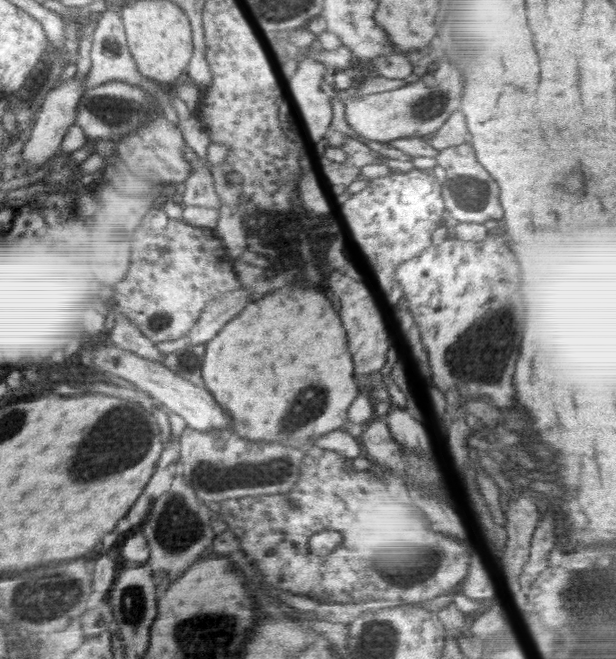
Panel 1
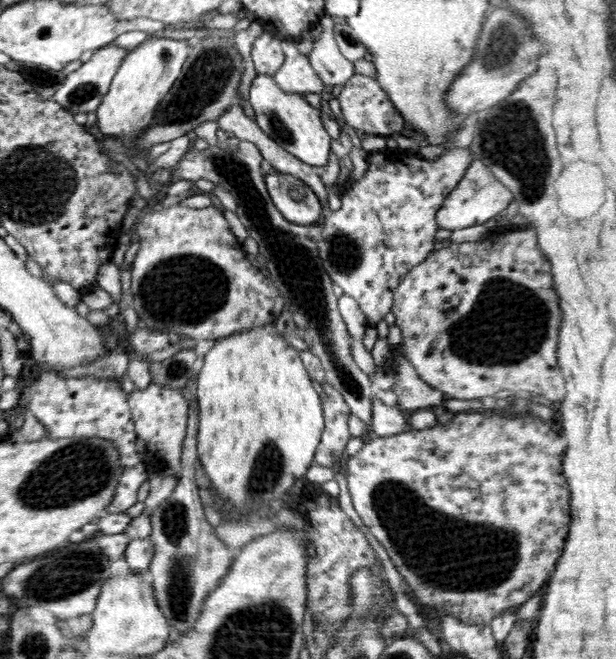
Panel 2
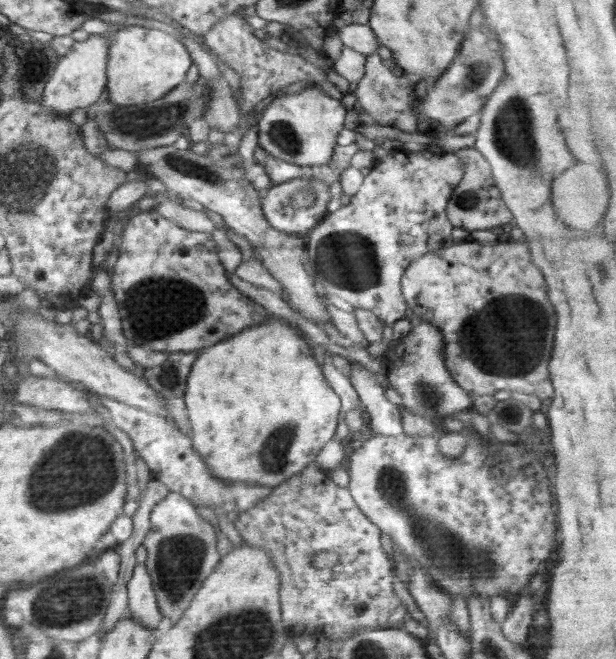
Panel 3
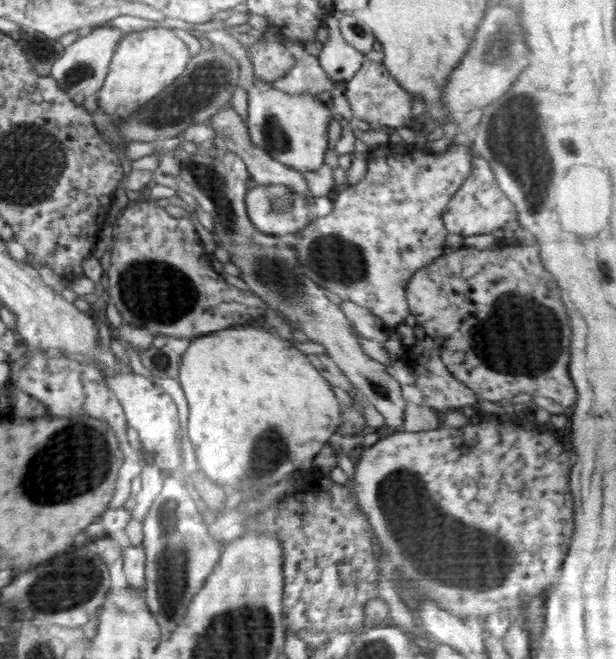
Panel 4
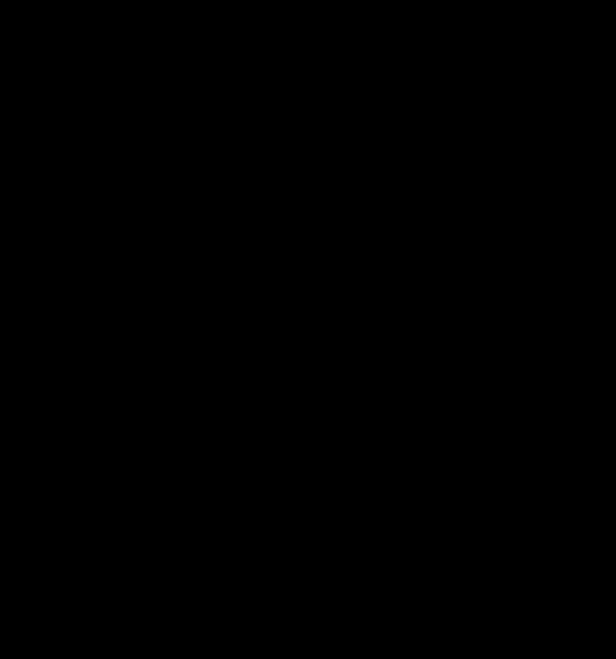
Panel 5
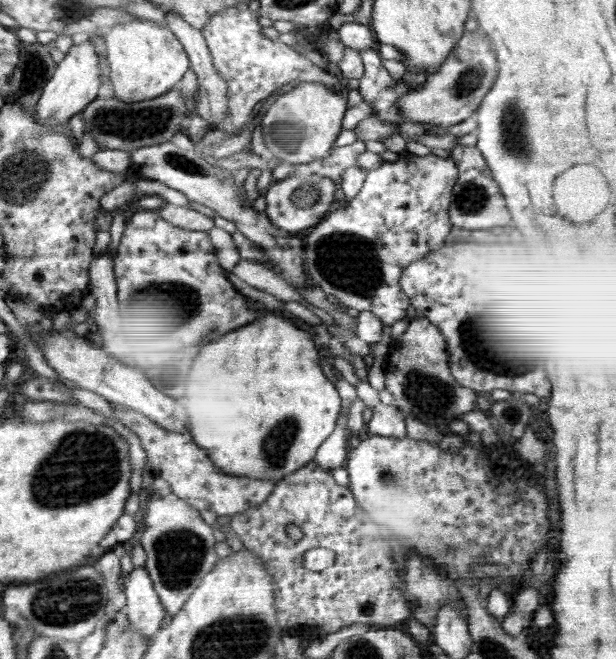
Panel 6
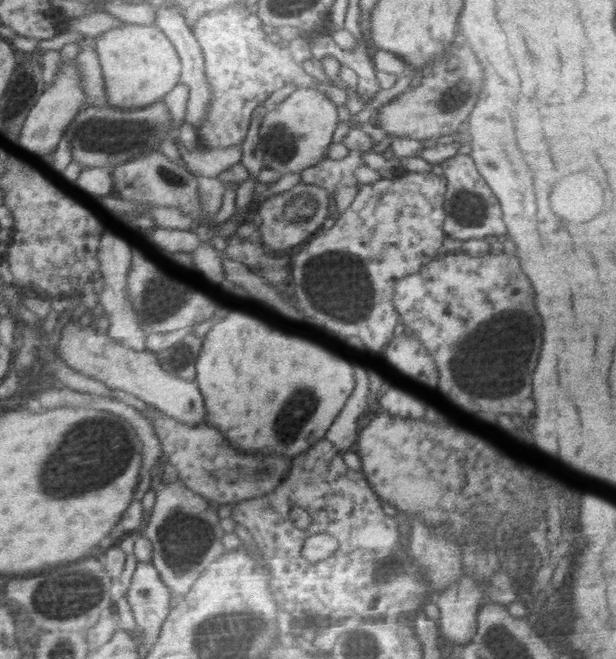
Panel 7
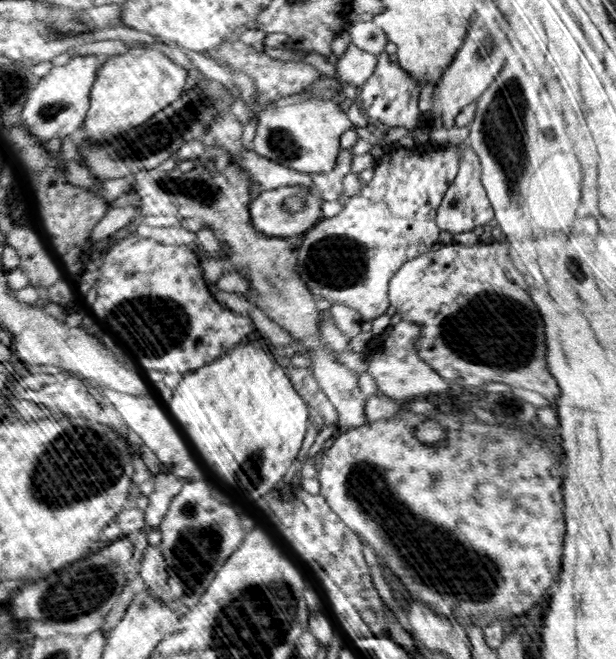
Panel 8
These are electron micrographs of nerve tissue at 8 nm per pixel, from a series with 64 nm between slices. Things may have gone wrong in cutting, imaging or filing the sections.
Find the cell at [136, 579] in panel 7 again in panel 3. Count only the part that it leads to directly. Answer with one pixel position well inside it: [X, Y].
[142, 606]

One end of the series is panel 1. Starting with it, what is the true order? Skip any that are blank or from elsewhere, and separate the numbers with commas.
1, 7, 6, 3, 8, 4, 2

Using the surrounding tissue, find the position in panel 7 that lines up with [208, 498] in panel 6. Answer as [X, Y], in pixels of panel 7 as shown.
[216, 484]

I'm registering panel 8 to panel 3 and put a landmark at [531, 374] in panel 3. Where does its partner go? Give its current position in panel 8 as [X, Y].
[525, 368]

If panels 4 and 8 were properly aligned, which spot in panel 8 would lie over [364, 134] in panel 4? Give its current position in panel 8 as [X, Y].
[375, 139]

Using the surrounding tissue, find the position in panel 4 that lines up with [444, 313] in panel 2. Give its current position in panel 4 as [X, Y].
[464, 319]

